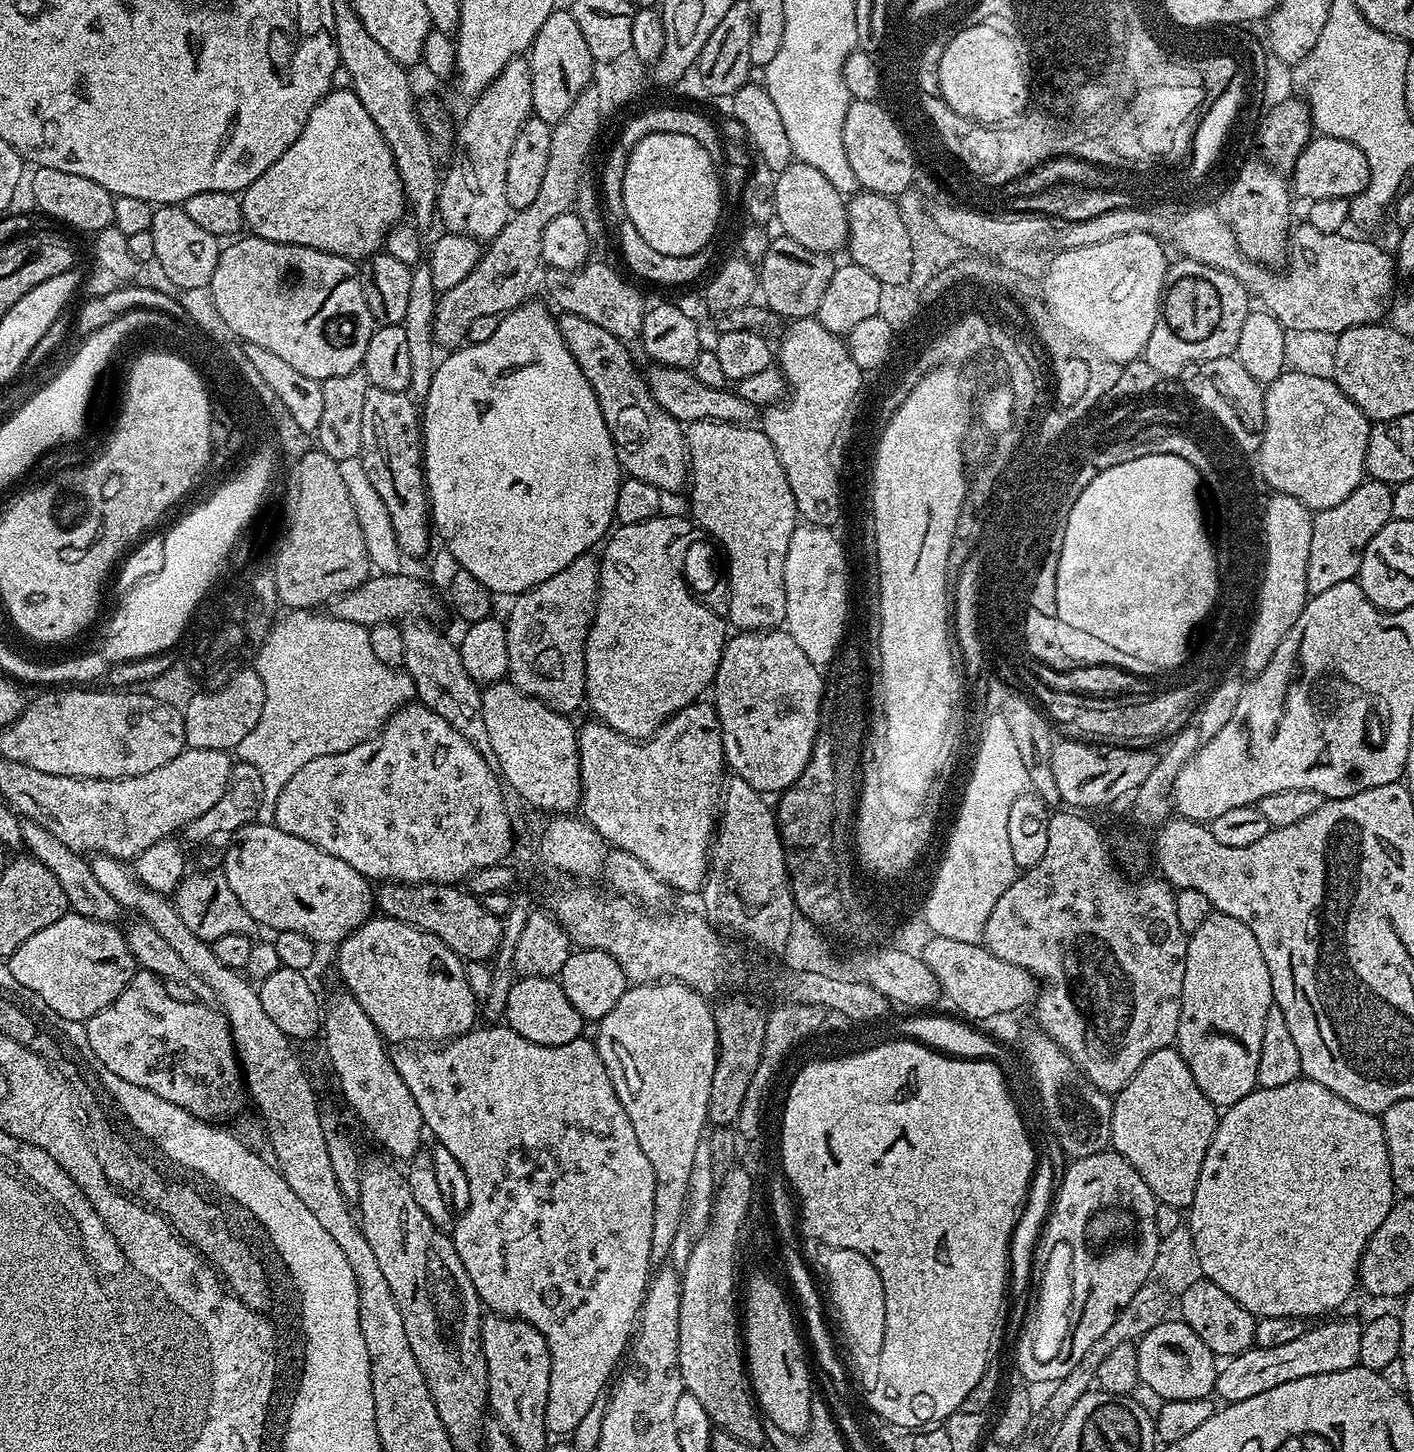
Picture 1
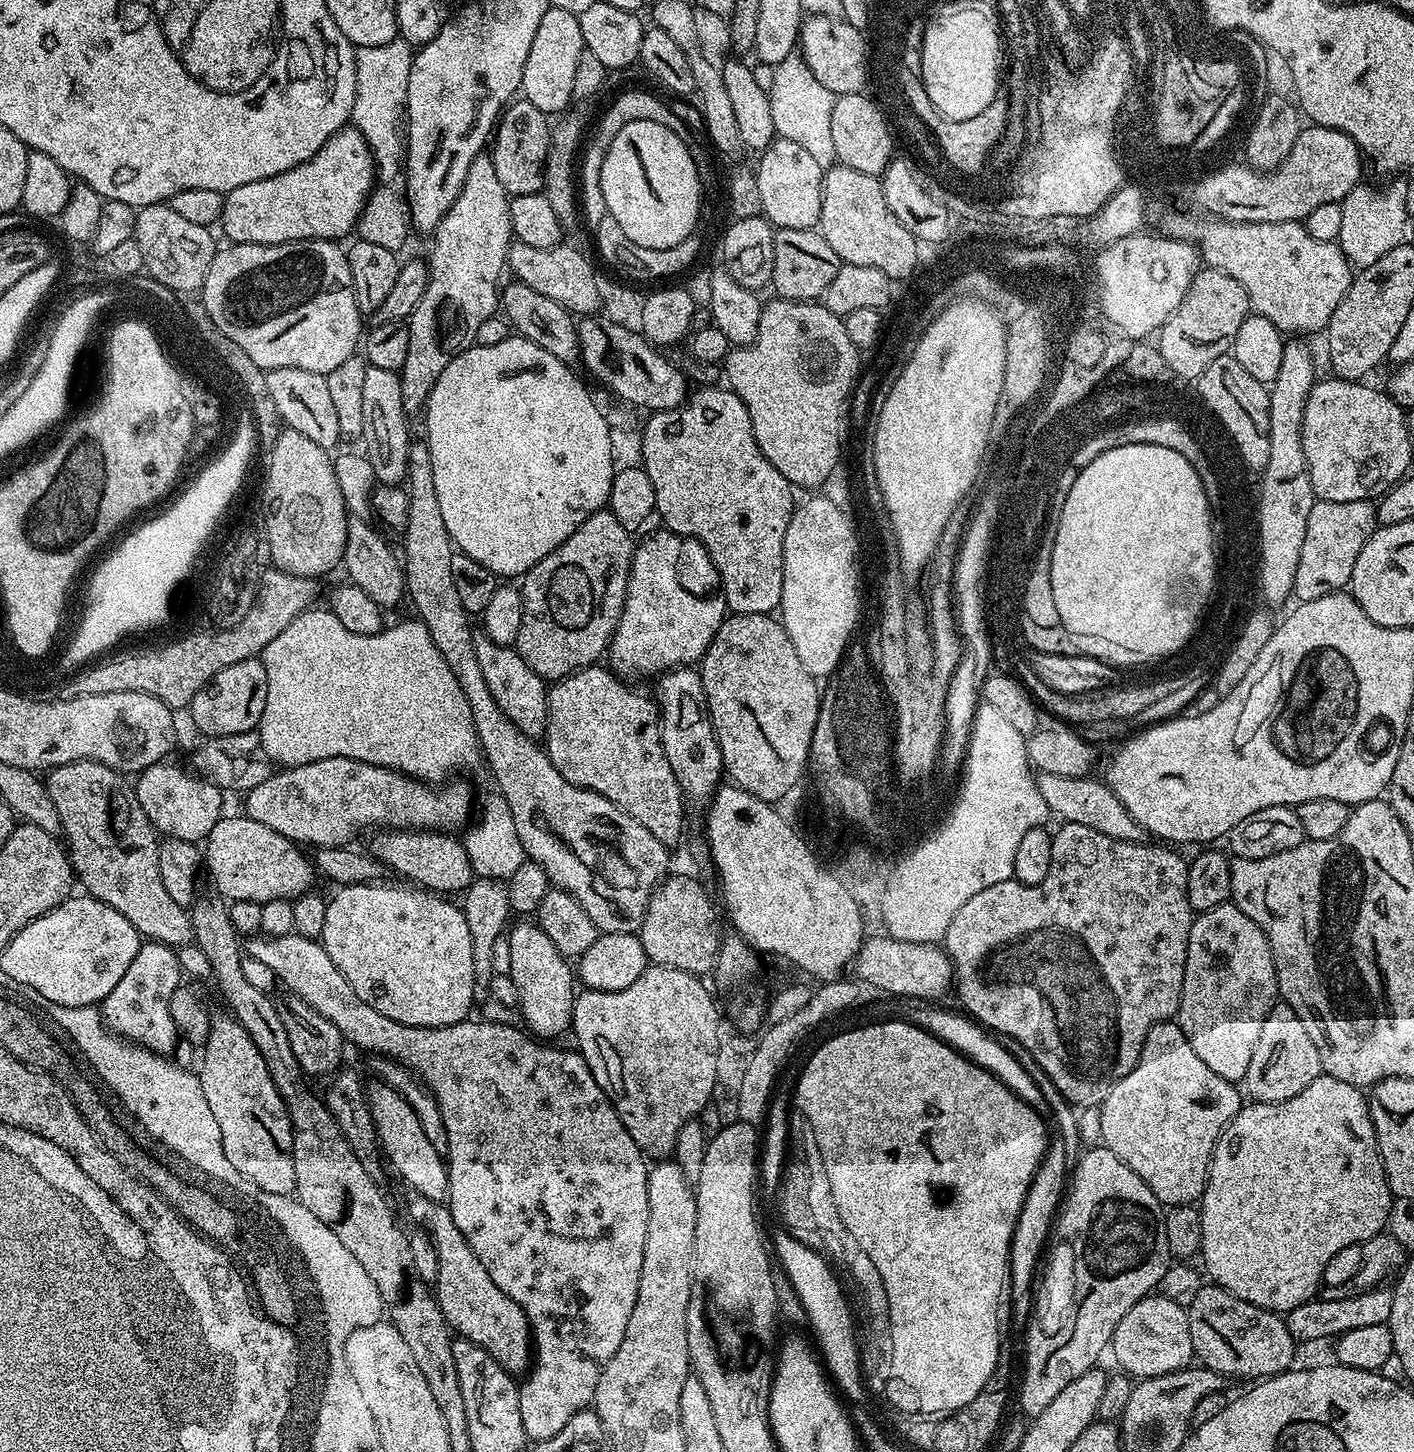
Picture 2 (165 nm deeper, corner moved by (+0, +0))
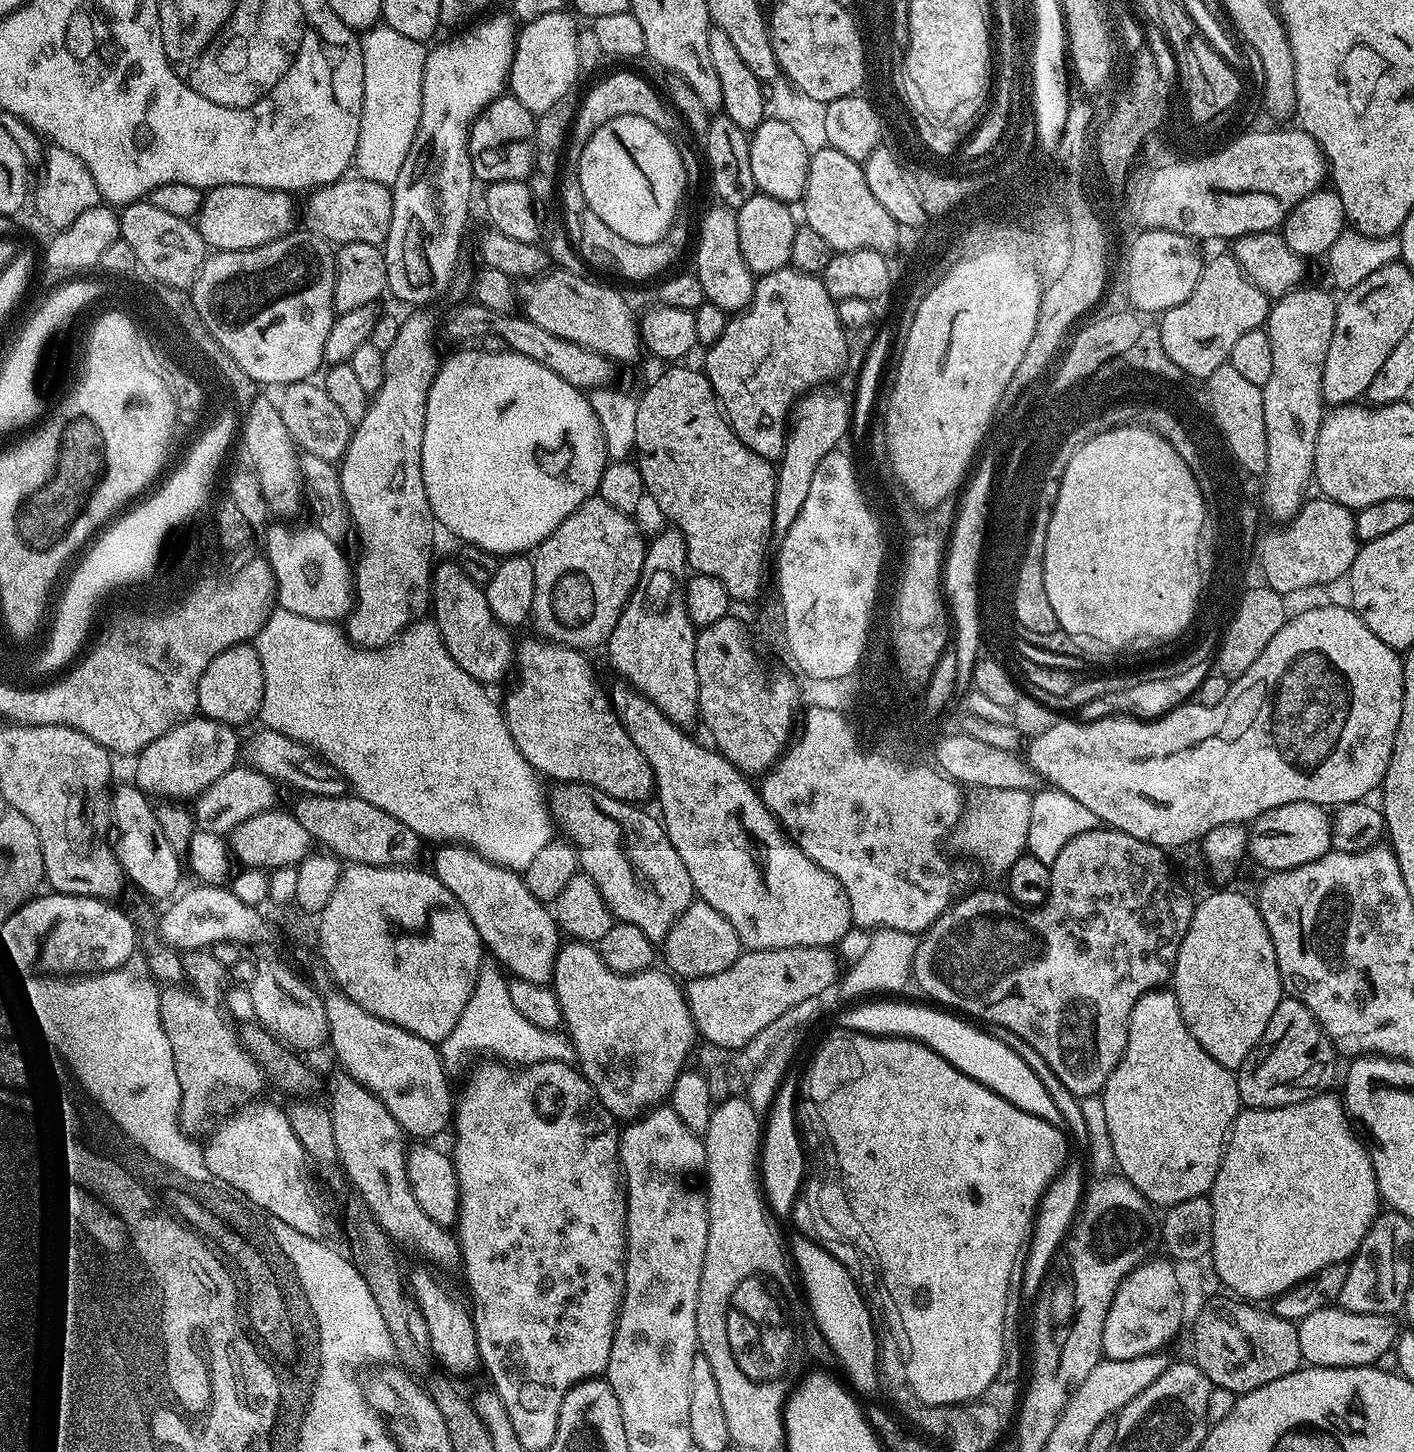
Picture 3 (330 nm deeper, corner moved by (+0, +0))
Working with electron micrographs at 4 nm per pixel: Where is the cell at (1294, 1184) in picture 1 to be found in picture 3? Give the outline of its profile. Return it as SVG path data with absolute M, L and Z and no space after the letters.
M1332 1094L1311 1096L1301 1104L1287 1104L1281 1108L1250 1108L1241 1111L1232 1123L1228 1133L1224 1156L1220 1160L1220 1169L1214 1178L1214 1186L1210 1193L1214 1210L1214 1234L1212 1235L1212 1251L1210 1253L1216 1267L1218 1278L1225 1289L1229 1288L1233 1297L1244 1302L1265 1302L1290 1290L1298 1282L1310 1278L1318 1270L1331 1264L1344 1264L1356 1255L1362 1238L1366 1238L1366 1230L1376 1221L1382 1211L1382 1201L1378 1182L1374 1174L1372 1159L1368 1157L1367 1147L1361 1137L1354 1131L1353 1125L1344 1115L1344 1105Z

